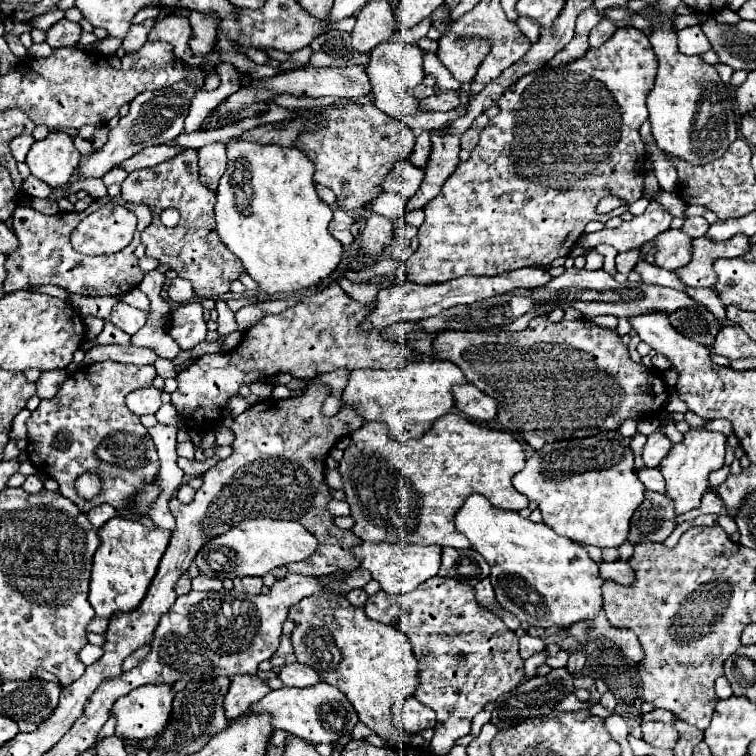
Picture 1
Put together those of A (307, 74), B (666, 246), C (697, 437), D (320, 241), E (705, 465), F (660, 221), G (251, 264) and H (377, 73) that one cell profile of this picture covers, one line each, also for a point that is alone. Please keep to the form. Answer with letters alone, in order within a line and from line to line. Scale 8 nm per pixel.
A
B
C E
D G
F
H

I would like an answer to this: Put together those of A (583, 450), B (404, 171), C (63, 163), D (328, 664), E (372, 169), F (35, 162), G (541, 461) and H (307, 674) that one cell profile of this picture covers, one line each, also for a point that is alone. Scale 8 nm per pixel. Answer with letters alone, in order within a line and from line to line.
A G
B
C F
D
E
H

